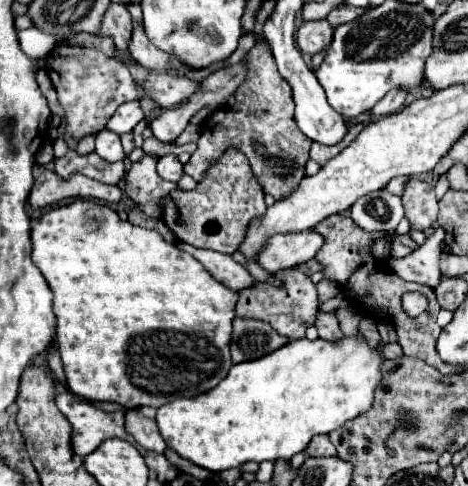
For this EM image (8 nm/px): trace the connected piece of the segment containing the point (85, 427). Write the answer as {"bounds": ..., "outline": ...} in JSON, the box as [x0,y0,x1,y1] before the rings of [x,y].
{"bounds":[57,391,135,457],"outline":[[[69,391],[57,395],[57,407],[73,425],[73,451],[79,457],[93,453],[105,439],[117,437],[135,443],[125,433],[125,413],[107,413]]]}

